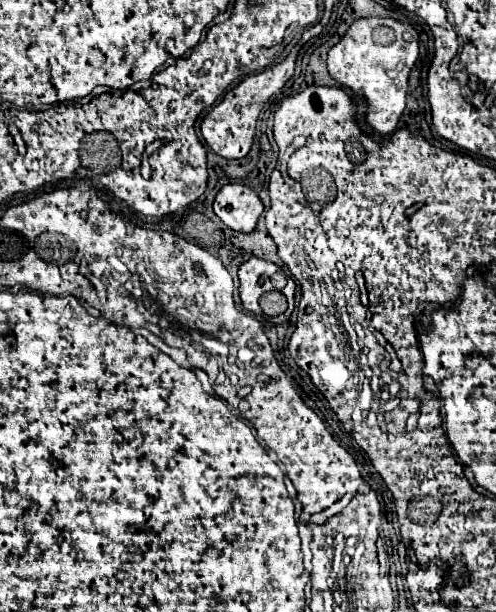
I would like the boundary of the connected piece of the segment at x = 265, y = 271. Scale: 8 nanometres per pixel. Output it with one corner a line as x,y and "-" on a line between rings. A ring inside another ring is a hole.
249,258
239,266
239,296
243,308
257,314
257,300
263,292
273,290
271,274
279,272
279,266
261,258

